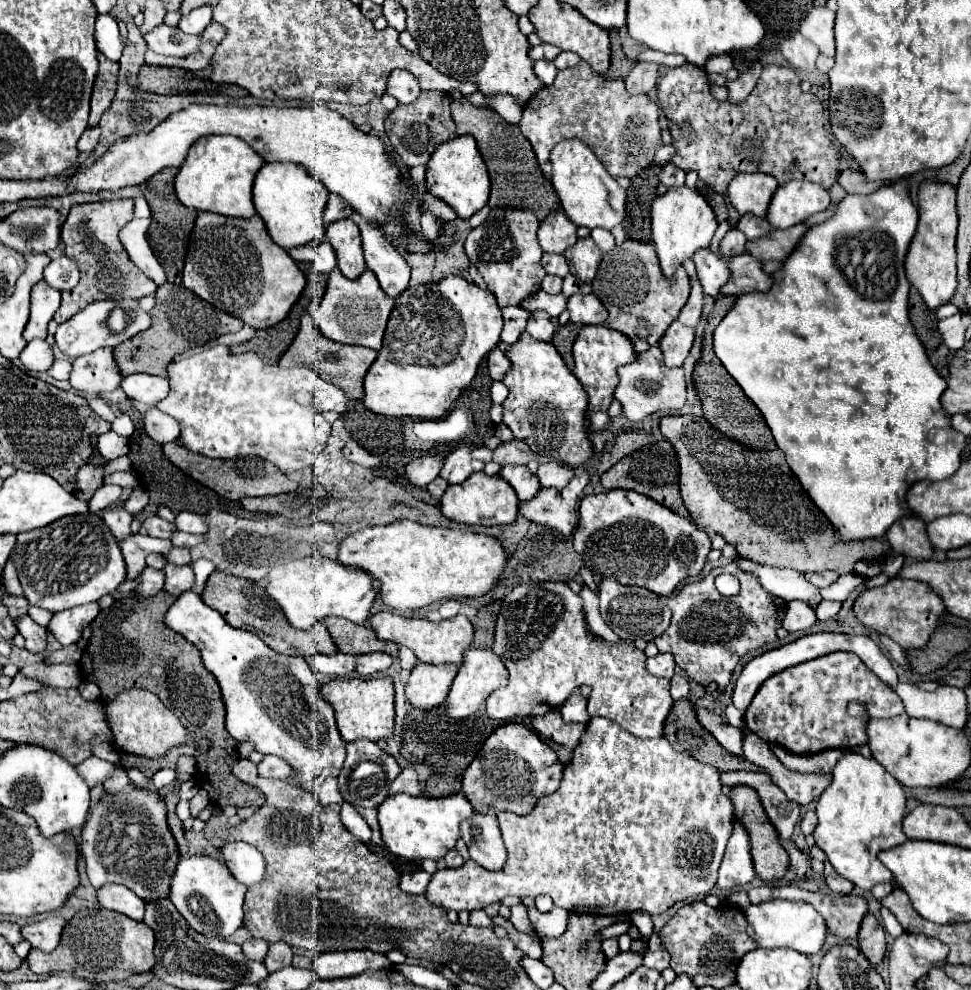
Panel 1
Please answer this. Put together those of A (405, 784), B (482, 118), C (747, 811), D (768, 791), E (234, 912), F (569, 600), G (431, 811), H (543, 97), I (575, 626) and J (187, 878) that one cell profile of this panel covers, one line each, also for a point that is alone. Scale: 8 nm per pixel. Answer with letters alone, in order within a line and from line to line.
A
B
C
D
E J
F I
G
H

